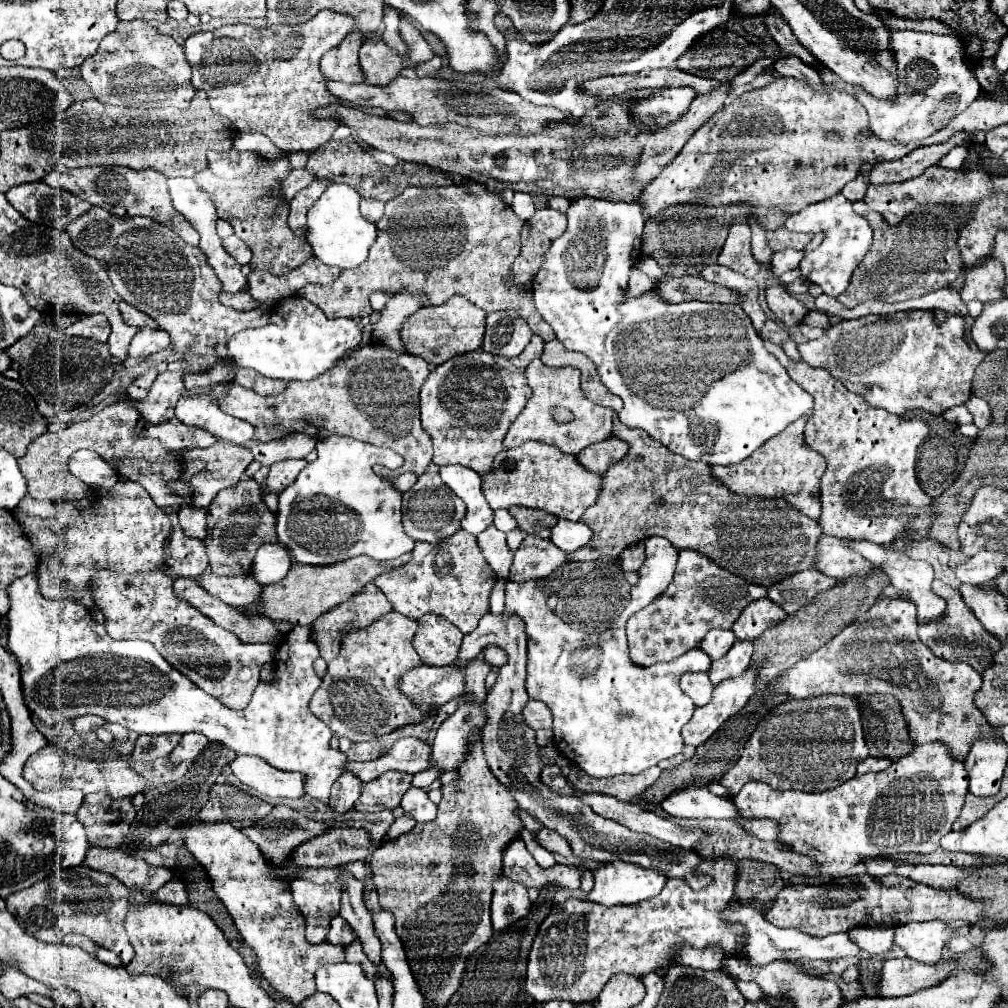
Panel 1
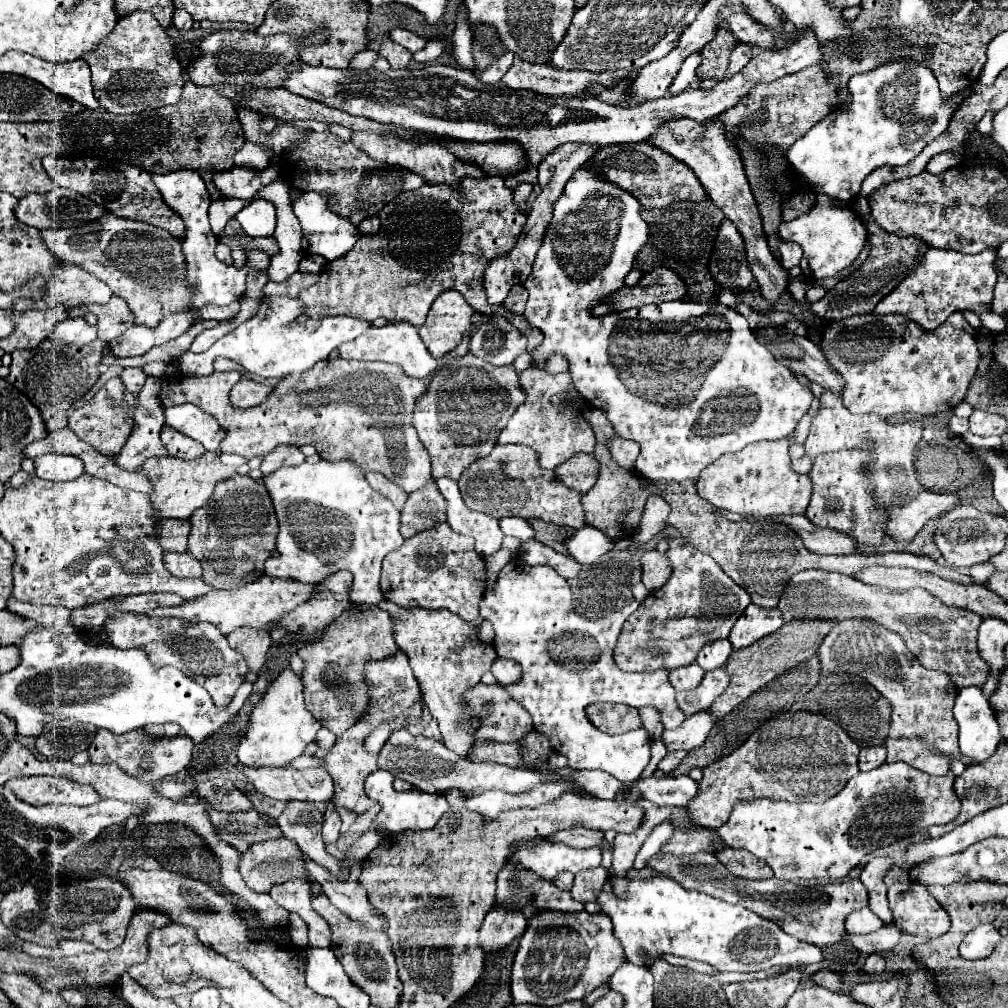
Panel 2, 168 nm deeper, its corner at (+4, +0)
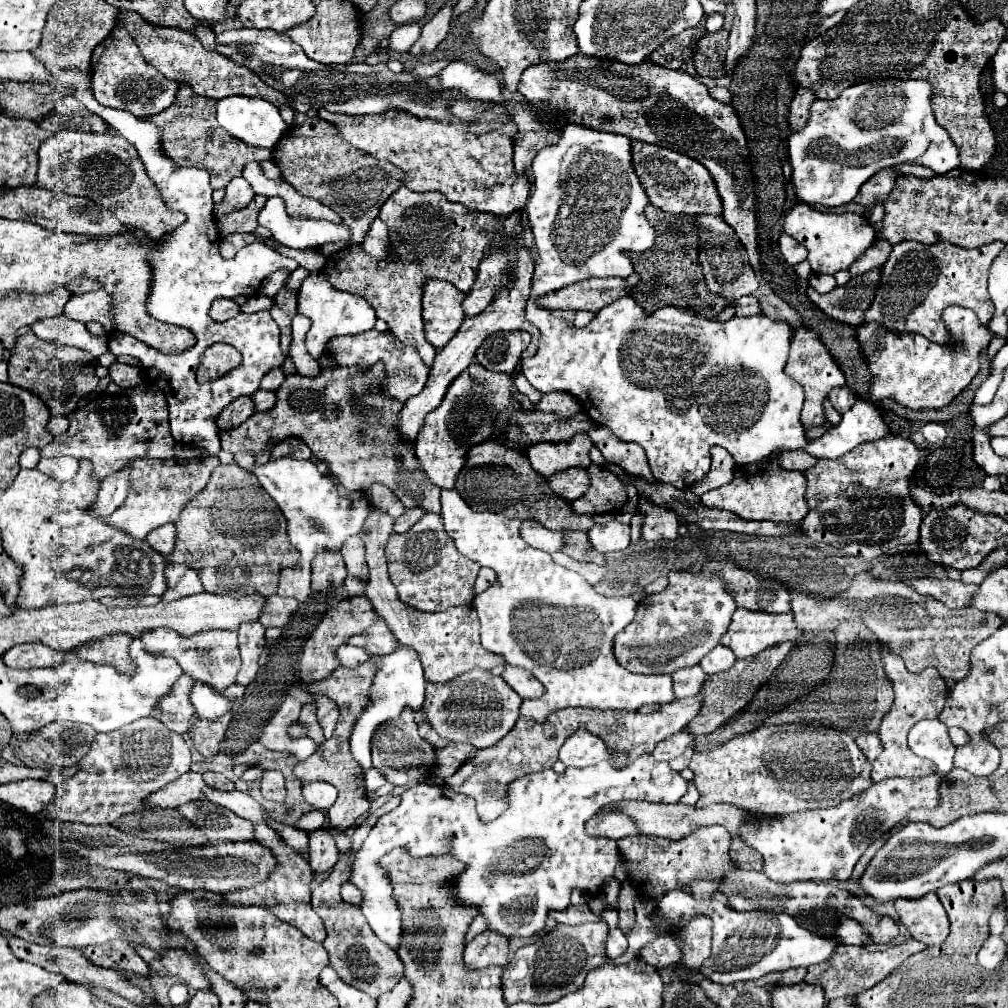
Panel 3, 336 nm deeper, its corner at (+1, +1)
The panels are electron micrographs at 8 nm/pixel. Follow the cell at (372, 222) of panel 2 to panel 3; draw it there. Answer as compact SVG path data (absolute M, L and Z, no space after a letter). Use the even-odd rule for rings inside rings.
M377 217L373 221L373 225L369 227L361 247L365 249L365 253L377 257L377 259L383 259L383 257L389 257L389 237L387 237L387 225Z

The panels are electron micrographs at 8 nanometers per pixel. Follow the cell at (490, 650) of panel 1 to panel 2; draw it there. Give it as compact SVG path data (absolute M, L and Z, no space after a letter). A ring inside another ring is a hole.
M498 658L498 660L492 664L492 674L494 674L494 678L498 680L498 684L508 686L508 684L514 684L514 682L520 680L522 670L520 670L520 664L518 664L518 662L506 660L506 658Z

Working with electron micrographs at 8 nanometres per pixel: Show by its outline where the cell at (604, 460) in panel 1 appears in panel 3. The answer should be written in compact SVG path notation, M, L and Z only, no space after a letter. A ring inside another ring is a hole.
M567 469L551 475L549 479L551 489L565 501L575 501L579 499L589 485L589 477L585 469Z

